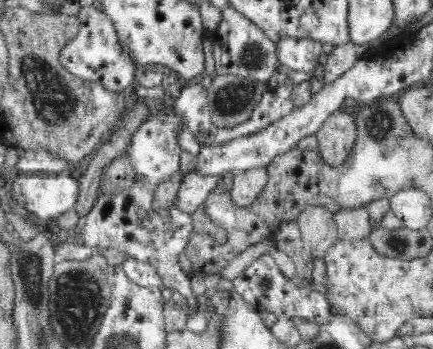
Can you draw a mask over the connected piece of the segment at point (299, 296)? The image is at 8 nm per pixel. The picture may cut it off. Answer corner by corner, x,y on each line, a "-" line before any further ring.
271,254
262,255
250,263
244,272
236,279
232,279
234,288
255,307
270,310
290,317
304,317
314,325
325,324
331,318
331,305
329,299
321,292
306,286
295,286
291,279
285,277
275,265

